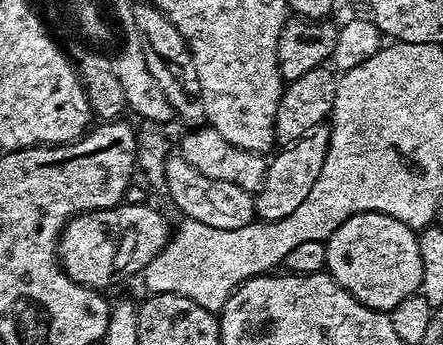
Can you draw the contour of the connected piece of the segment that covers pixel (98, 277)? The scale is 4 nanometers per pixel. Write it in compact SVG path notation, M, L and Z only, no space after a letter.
M149 202L140 205L122 203L117 209L109 207L75 215L58 234L58 263L62 266L62 272L81 287L90 287L99 293L105 292L105 287L110 287L129 275L137 276L146 268L148 261L152 261L162 251L172 235L171 224L169 227L165 217L152 206Z

